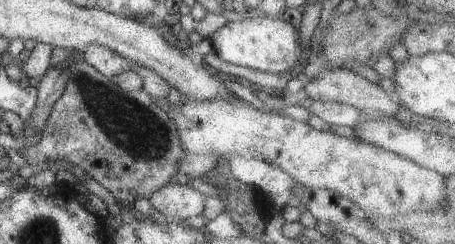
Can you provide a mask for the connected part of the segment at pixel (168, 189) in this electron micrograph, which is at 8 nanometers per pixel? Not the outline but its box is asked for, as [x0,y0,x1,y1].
[148,182,209,221]

